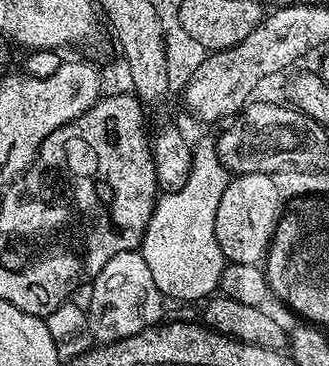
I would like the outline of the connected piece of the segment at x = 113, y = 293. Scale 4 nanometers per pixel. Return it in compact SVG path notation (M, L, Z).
M139 250L114 255L94 277L89 289L90 297L86 302L89 327L93 340L99 344L113 344L130 338L144 329L153 328L165 316L166 299Z

